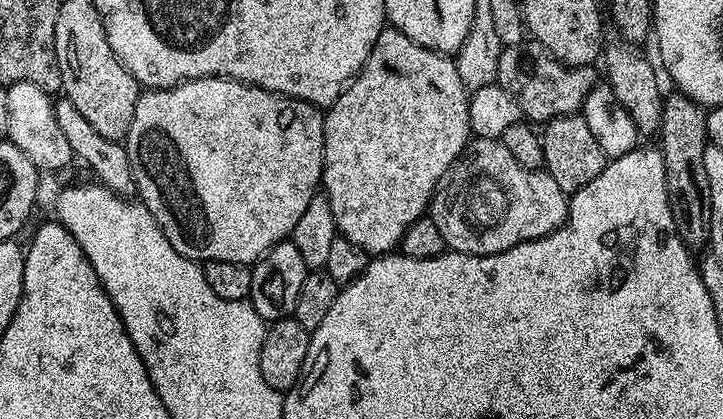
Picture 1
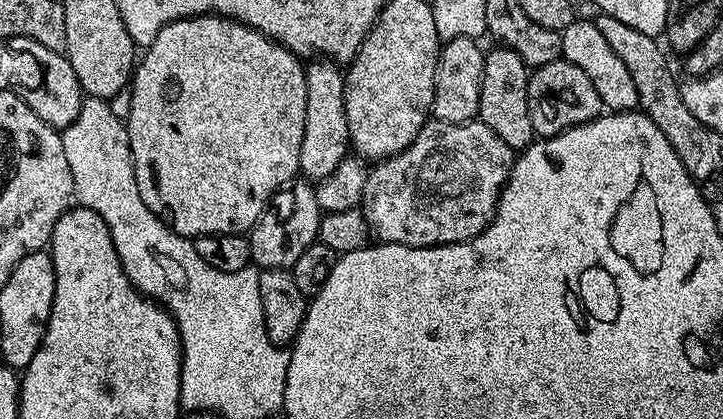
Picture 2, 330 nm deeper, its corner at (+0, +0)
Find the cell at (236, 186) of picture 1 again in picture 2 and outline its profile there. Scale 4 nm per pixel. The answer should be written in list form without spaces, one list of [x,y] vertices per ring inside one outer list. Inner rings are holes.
[[[211,14],[188,16],[185,20],[170,22],[157,34],[154,42],[147,45],[145,52],[148,53],[139,57],[130,81],[132,97],[128,100],[128,116],[126,115],[134,178],[138,182],[138,194],[142,194],[142,202],[146,202],[152,213],[169,228],[173,228],[179,236],[195,238],[221,236],[231,232],[247,233],[264,213],[272,195],[280,188],[293,183],[300,172],[302,134],[306,130],[306,78],[301,57],[282,47],[278,41],[268,39],[261,32],[247,28],[237,20],[227,20],[225,16]]]

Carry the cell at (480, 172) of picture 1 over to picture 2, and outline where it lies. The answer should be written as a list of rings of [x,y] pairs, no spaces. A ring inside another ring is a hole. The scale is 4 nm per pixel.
[[[435,118],[422,126],[420,135],[397,156],[379,161],[369,171],[362,211],[371,235],[386,244],[405,244],[411,248],[433,248],[439,244],[461,244],[486,230],[496,216],[500,192],[512,173],[514,150],[479,122],[451,124]]]

